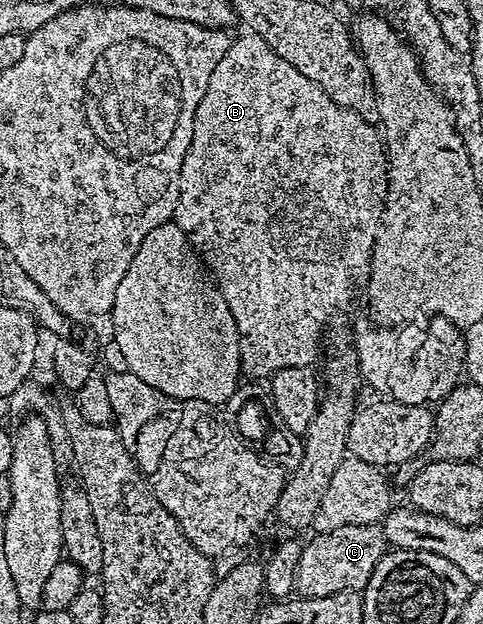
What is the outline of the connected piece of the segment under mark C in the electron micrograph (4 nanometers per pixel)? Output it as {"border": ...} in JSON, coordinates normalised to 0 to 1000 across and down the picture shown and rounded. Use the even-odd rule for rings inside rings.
{"border":[[[785,840],[716,843],[677,856],[654,854],[650,861],[644,870],[638,867],[627,877],[611,925],[611,946],[623,958],[671,958],[689,955],[689,949],[716,946],[749,949],[764,936],[764,923],[772,923],[772,910],[781,910],[805,875]]]}

